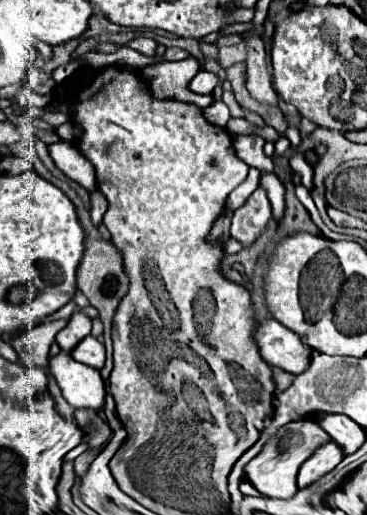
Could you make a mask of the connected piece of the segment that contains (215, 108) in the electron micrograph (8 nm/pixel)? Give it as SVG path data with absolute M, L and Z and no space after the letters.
M216 86L212 93L215 102L207 108L202 109L202 113L210 123L225 128L231 116L229 109L222 102L222 94L222 86Z

